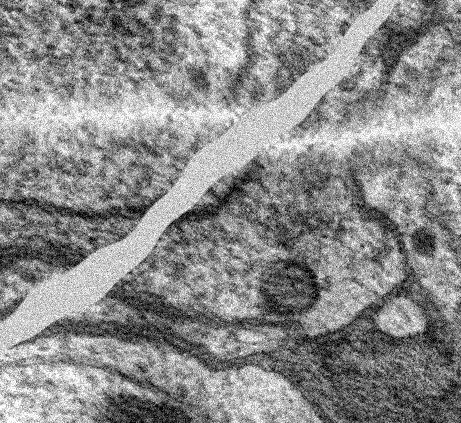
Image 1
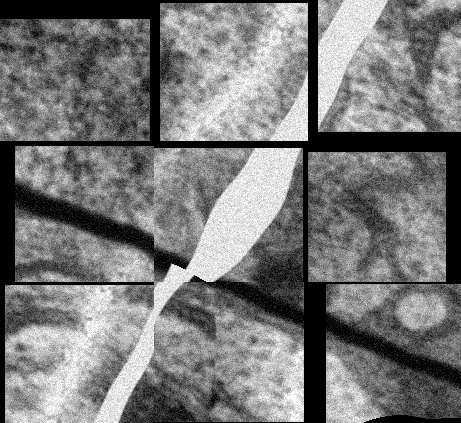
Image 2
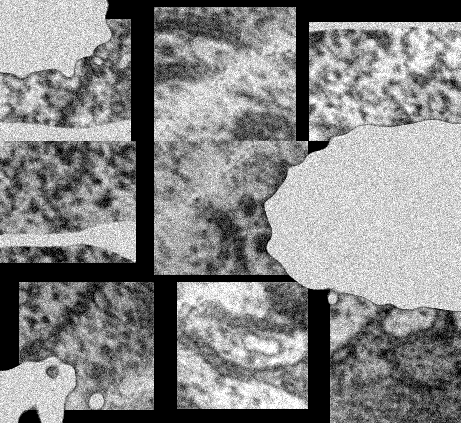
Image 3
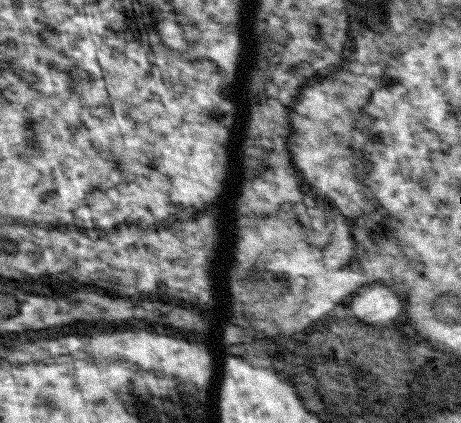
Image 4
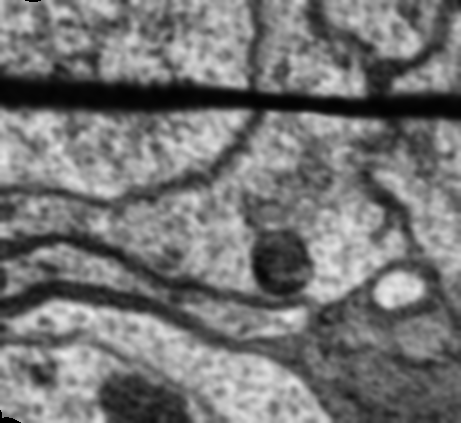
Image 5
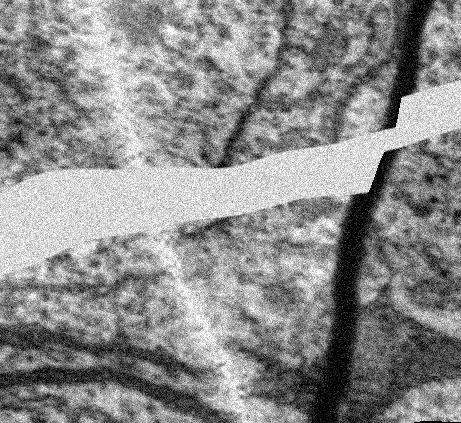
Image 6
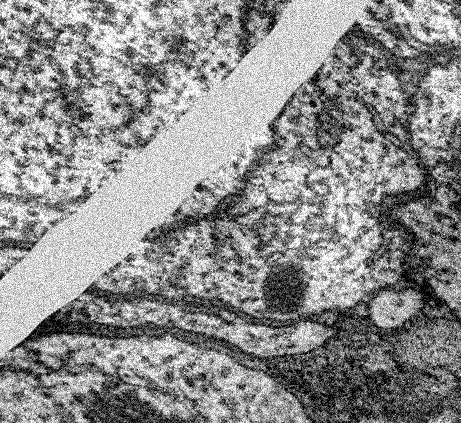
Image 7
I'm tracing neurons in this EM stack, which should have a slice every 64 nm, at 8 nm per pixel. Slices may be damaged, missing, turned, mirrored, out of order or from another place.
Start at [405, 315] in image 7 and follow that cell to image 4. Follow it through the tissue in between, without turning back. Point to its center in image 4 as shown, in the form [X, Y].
[377, 306]

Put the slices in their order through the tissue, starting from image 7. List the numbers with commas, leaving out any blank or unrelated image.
7, 2, 5, 3, 1, 4, 6

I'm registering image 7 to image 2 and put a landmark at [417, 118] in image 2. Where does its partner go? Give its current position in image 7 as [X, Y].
[398, 147]

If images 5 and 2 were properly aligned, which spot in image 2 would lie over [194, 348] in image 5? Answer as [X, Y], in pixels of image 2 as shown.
[198, 344]

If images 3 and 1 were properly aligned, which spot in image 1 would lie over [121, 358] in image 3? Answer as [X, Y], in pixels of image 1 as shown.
[289, 213]

